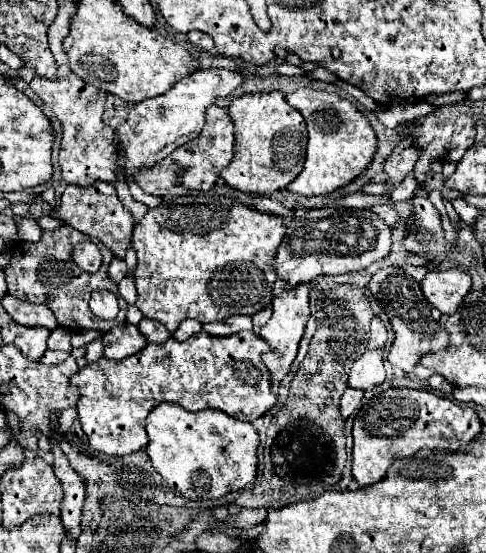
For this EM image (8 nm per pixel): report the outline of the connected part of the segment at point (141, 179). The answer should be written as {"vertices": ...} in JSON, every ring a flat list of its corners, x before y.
{"vertices":[[211,105,205,113,205,125,197,139,189,141,187,145,175,149,167,159,159,161,151,169,143,169,137,173,135,183,149,195,193,195,195,191,205,193,211,191,219,171,231,161,233,157,233,123,225,109]]}

